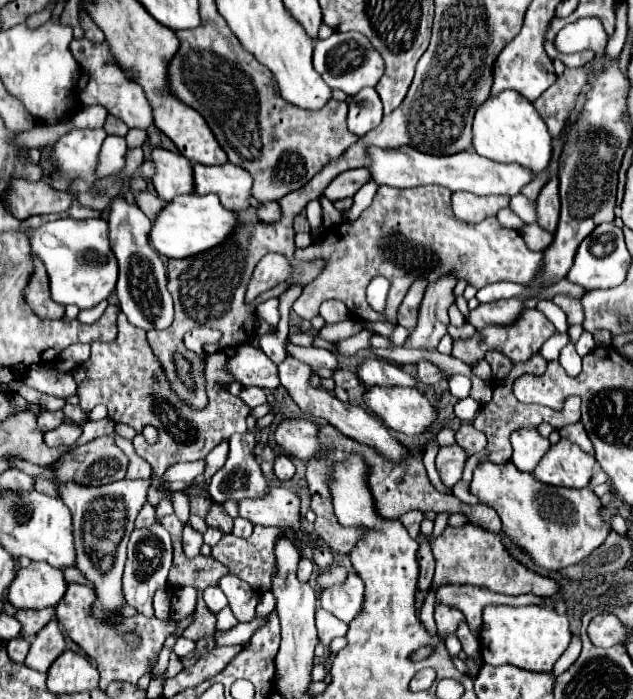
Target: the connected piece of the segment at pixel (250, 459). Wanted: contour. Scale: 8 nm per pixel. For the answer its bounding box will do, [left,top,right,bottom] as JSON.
[210,432,270,502]

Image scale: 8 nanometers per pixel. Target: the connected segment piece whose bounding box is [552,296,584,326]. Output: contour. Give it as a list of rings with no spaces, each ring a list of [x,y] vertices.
[[[556,296],[552,298],[556,306],[560,306],[568,318],[568,324],[574,326],[574,324],[582,324],[584,320],[584,312],[582,312],[582,304],[578,300],[572,300],[568,296]]]

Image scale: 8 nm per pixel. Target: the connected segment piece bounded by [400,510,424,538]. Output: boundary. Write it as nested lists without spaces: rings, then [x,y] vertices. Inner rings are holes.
[[[414,510],[414,512],[408,512],[408,514],[404,514],[402,518],[400,518],[400,522],[406,526],[406,528],[410,528],[410,536],[412,538],[418,538],[418,534],[420,534],[420,522],[424,520],[424,512],[418,512],[418,510]]]

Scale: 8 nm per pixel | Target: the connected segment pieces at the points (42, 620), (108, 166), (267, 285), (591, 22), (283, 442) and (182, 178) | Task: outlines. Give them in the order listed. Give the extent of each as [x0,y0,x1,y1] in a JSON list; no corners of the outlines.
[[16,608,56,638],[96,136,126,178],[246,254,292,302],[554,18,608,58],[274,420,322,462],[152,148,194,202]]

